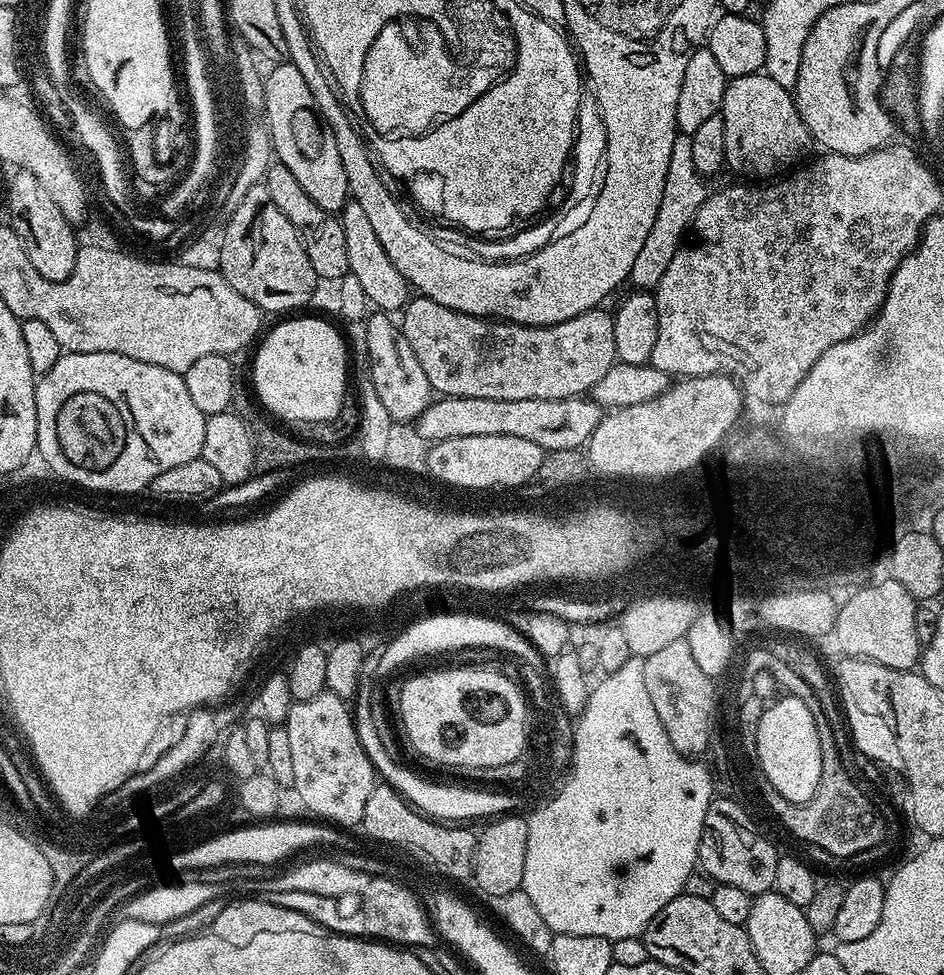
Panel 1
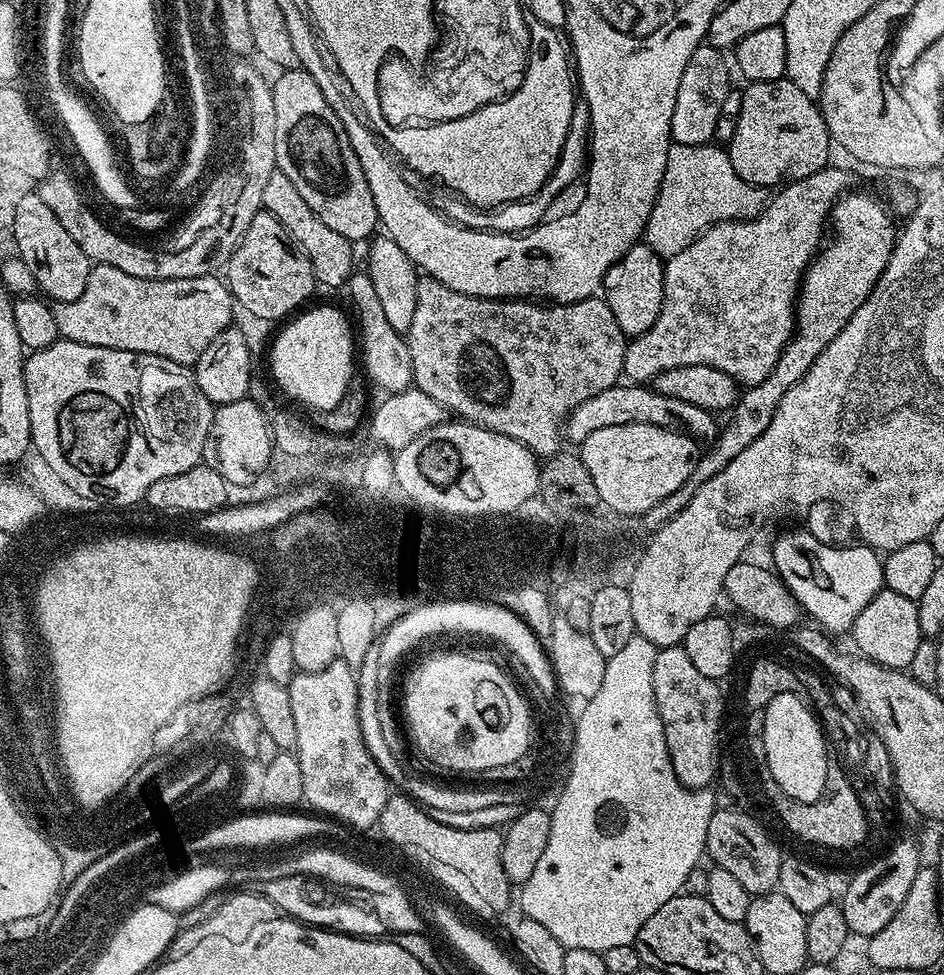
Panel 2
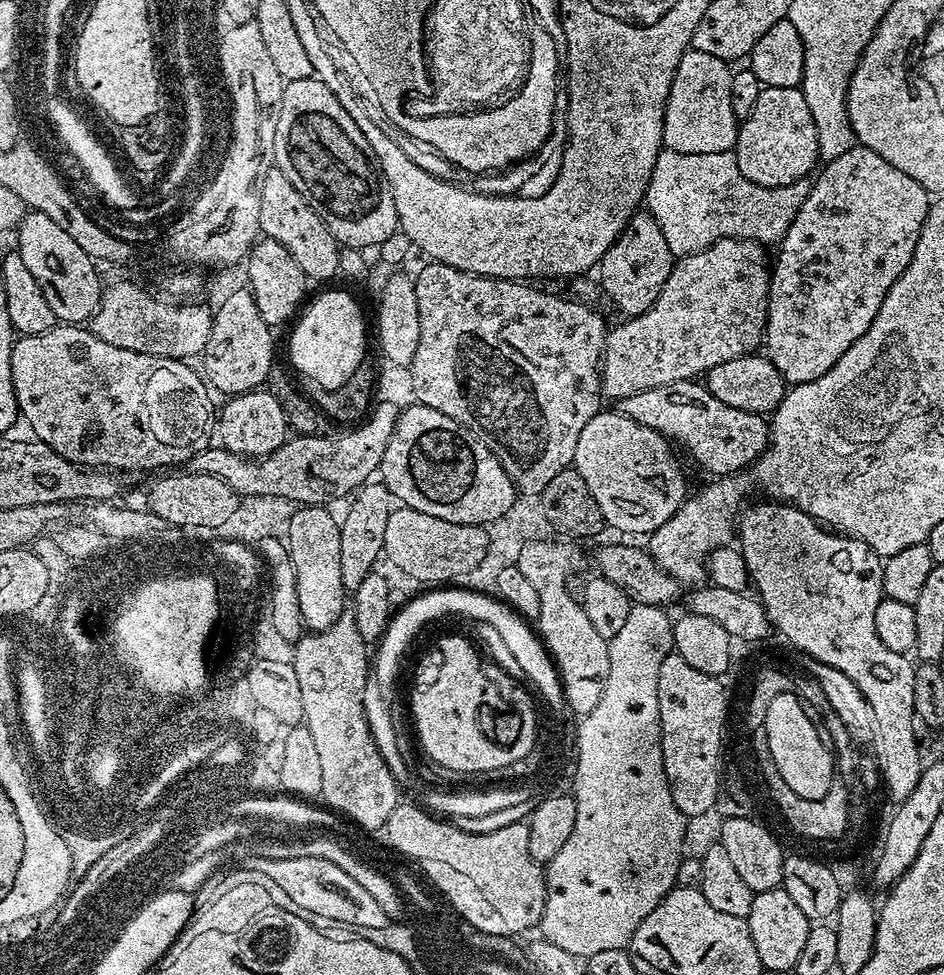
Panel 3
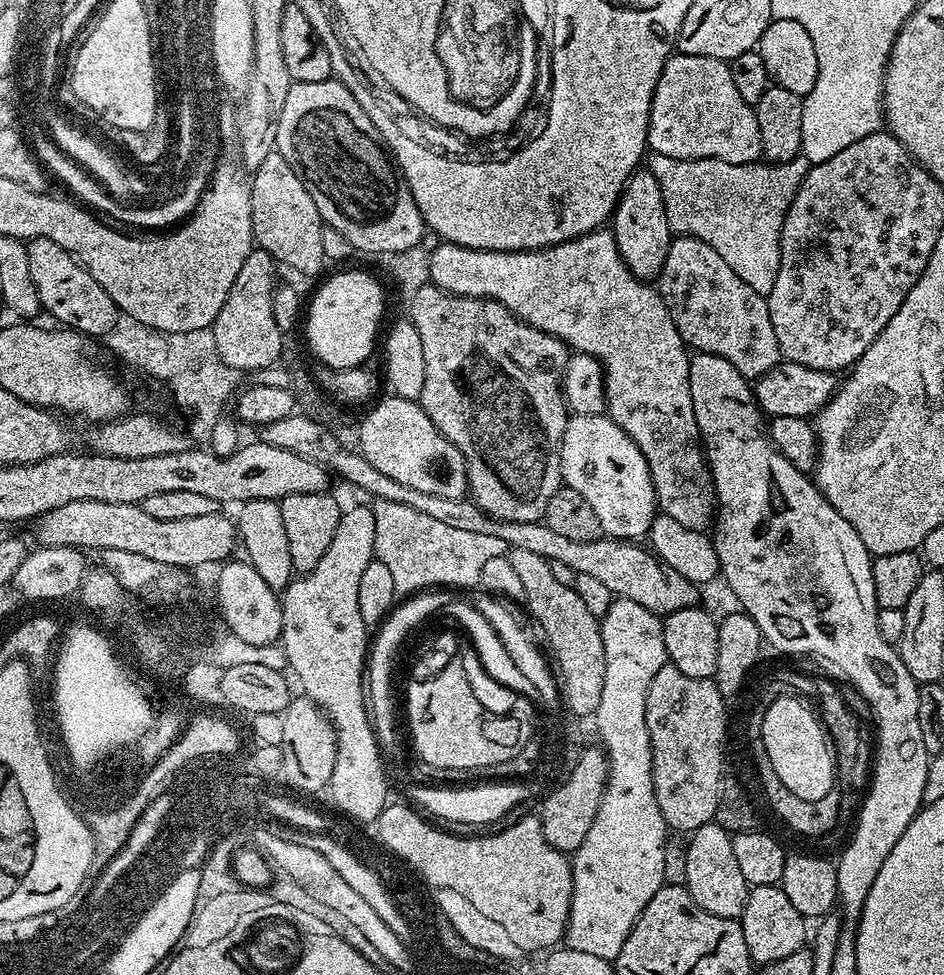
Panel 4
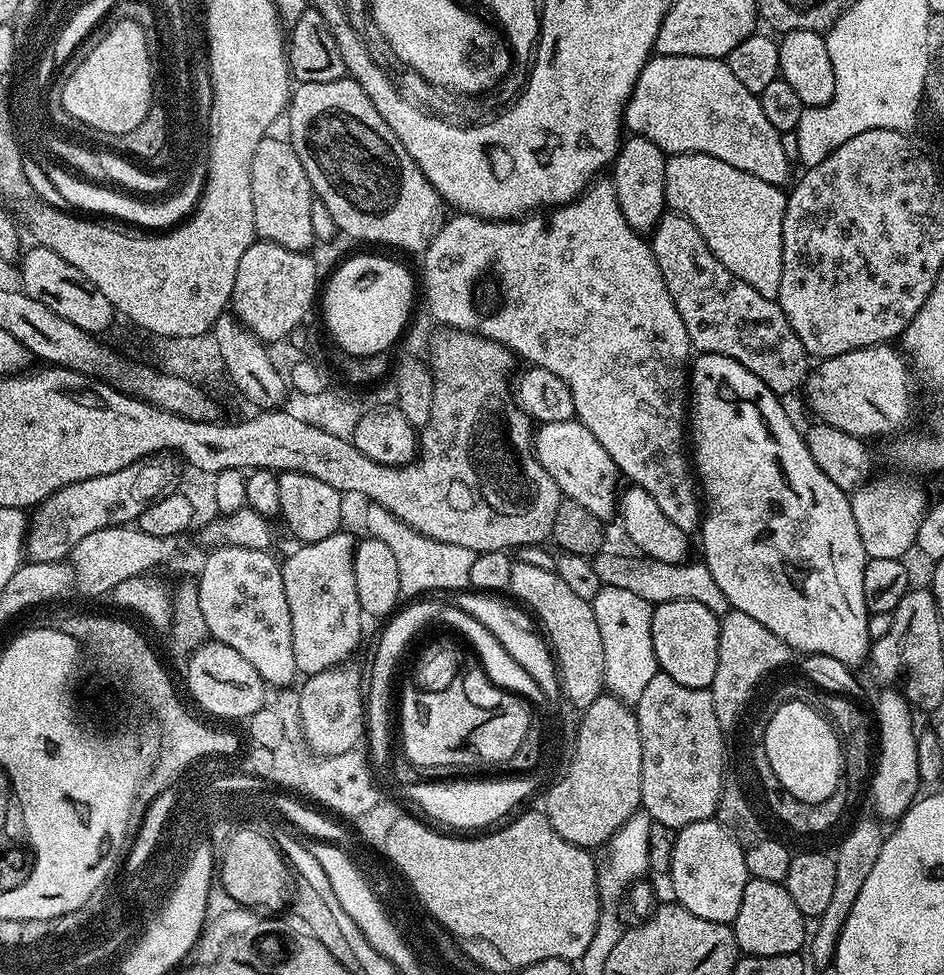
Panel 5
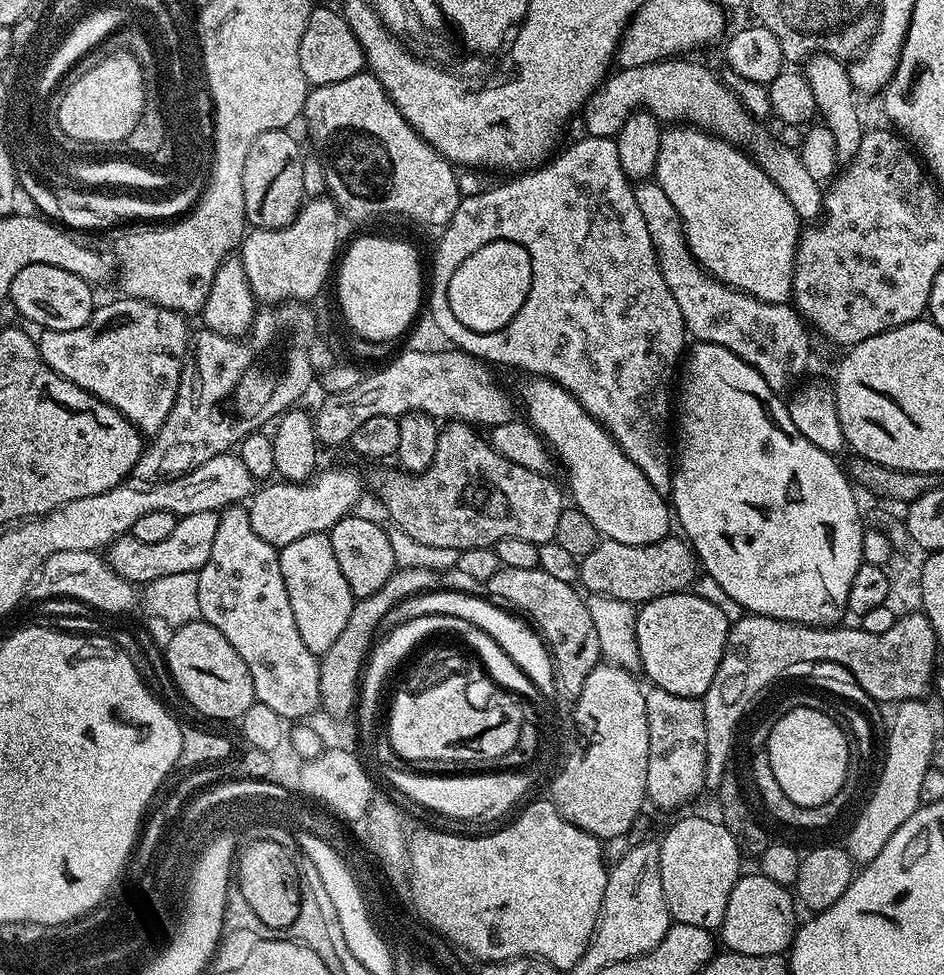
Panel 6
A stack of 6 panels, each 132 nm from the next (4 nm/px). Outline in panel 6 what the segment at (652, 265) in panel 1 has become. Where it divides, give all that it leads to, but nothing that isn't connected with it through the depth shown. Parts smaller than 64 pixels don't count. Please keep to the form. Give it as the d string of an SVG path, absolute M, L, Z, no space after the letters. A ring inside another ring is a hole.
M668 126L660 133L654 179L666 190L670 202L674 202L674 210L678 210L684 223L684 237L690 250L711 276L762 302L787 304L791 301L796 243L800 241L802 221L794 206L786 202L786 194L770 182L745 149L695 126Z

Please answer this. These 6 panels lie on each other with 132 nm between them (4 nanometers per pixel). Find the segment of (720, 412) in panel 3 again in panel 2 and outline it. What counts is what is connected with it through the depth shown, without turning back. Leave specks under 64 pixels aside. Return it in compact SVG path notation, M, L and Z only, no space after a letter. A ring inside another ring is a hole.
M621 382L610 386L610 390L602 390L602 394L594 394L594 398L586 398L586 402L582 402L582 406L572 409L568 413L568 419L562 425L562 432L565 437L568 436L573 440L576 446L584 443L586 438L590 438L590 434L594 434L594 430L606 430L606 426L630 426L631 424L649 424L650 426L658 426L659 428L671 428L679 430L692 437L697 442L715 441L718 435L717 417L713 413L702 410L702 406L692 406L690 402L681 402L678 398L666 398L666 394L657 392L655 387L645 386L640 382Z

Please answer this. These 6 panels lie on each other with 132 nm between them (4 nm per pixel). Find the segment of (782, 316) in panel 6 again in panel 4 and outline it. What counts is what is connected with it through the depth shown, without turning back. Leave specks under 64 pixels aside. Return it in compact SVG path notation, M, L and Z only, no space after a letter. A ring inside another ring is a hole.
M676 236L668 248L666 262L662 262L662 270L658 277L658 291L662 302L666 302L666 310L670 310L670 318L674 322L678 334L683 338L685 345L691 346L696 352L705 352L706 354L714 354L718 358L726 358L726 362L730 362L730 366L734 366L734 370L738 370L738 374L742 374L749 382L755 382L762 374L766 374L771 368L775 368L777 364L781 363L780 347L778 346L778 338L774 334L774 325L770 323L767 299L760 296L758 290L746 286L746 282L742 282L742 278L738 278L738 274L734 274L734 270L730 270L730 266L726 266L722 254L718 254L718 250L714 250L714 246L706 246L706 242L693 236Z

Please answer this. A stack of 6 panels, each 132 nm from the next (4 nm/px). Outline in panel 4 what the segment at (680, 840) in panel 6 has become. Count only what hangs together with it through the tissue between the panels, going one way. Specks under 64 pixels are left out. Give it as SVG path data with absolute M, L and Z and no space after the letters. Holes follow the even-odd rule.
M718 823L702 826L691 833L688 849L684 852L683 887L698 902L701 912L709 912L722 918L735 920L744 913L750 886L742 878L742 869L734 859L734 846L729 831Z

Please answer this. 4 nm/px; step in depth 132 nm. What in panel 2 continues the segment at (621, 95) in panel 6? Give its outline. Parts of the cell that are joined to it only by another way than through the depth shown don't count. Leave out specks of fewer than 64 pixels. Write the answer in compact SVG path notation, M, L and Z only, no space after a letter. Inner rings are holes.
M707 42L690 54L690 62L686 62L686 70L682 70L682 83L678 85L678 98L674 102L672 139L675 143L698 146L715 137L718 114L722 114L722 102L726 102L726 94L730 90L728 64L724 56L721 49L713 48Z

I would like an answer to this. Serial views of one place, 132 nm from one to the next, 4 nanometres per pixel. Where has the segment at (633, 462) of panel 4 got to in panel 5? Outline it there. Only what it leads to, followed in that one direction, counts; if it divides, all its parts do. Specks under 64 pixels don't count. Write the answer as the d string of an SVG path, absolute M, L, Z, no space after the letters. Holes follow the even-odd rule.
M573 418L562 422L540 424L534 432L534 451L536 460L542 462L546 474L554 478L561 493L567 499L578 502L578 506L586 506L590 514L599 520L608 522L618 512L618 473L614 466L614 458L602 450L602 442L586 430L586 426Z

